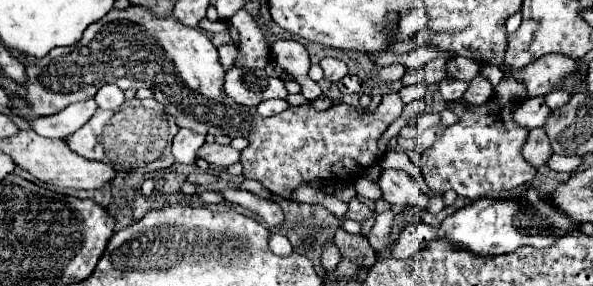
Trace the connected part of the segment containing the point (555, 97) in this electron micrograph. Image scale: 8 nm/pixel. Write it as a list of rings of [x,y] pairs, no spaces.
[[[551,91],[547,97],[545,97],[545,103],[551,107],[551,109],[555,109],[555,107],[561,107],[561,105],[565,105],[567,101],[569,101],[569,93],[563,93],[563,91]]]

